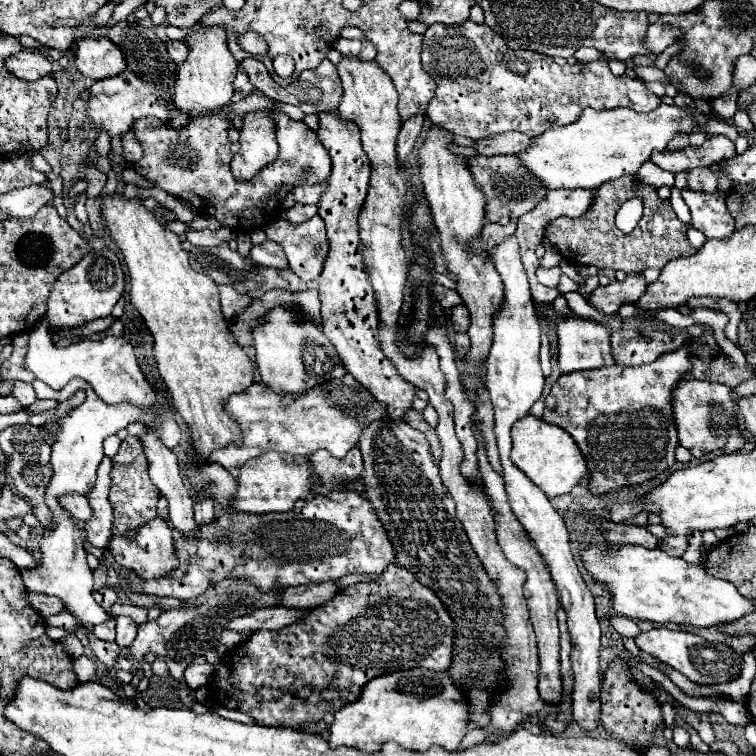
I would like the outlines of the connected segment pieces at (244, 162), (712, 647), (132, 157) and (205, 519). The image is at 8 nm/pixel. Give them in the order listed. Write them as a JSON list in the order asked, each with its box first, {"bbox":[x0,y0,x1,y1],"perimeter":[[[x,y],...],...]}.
[{"bbox":[231,110,278,182],"perimeter":[[[266,110],[248,112],[240,130],[240,150],[232,158],[231,171],[238,180],[248,182],[266,164],[278,156],[278,144],[274,136],[274,124]]]},{"bbox":[636,628,742,684],"perimeter":[[[652,628],[648,632],[640,632],[636,636],[636,646],[660,662],[672,666],[674,670],[682,672],[686,678],[690,678],[696,684],[722,684],[738,676],[740,664],[742,664],[742,654],[734,652],[726,644],[710,644],[698,634],[684,632],[684,630],[668,630],[668,628]]]},{"bbox":[122,132,142,162],"perimeter":[[[126,132],[124,136],[122,136],[122,146],[124,146],[124,160],[126,162],[138,162],[140,160],[140,156],[142,156],[142,146],[140,146],[140,142],[134,138],[134,134],[132,132]]]},{"bbox":[194,500,216,526],"perimeter":[[[206,500],[206,502],[194,504],[194,516],[196,516],[198,526],[204,526],[204,524],[214,522],[214,518],[216,518],[216,514],[214,514],[214,502]]]}]

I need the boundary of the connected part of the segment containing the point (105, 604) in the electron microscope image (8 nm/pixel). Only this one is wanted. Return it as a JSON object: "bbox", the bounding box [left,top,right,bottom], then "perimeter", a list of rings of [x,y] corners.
{"bbox":[94,586,118,610],"perimeter":[[[102,586],[100,590],[94,592],[94,600],[96,600],[104,610],[108,610],[108,608],[118,600],[118,592],[116,592],[116,588],[112,588],[112,586]]]}

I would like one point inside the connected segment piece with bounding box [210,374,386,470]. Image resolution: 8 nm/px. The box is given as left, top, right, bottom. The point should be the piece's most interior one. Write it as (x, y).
(332, 416)

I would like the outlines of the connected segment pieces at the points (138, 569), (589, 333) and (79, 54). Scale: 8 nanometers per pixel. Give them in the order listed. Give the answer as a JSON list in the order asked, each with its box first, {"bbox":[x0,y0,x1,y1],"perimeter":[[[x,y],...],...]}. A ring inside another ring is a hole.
[{"bbox":[108,518,178,582],"perimeter":[[[154,518],[146,526],[136,530],[136,538],[134,540],[130,540],[126,536],[112,536],[108,546],[110,546],[110,552],[112,552],[114,560],[120,566],[124,566],[128,570],[134,570],[146,582],[162,578],[162,576],[170,574],[172,570],[176,570],[176,566],[178,566],[172,530],[168,528],[168,524],[162,518]]]},{"bbox":[556,316,614,374],"perimeter":[[[570,316],[570,318],[558,318],[556,330],[558,330],[558,366],[564,374],[614,364],[612,348],[610,348],[610,334],[612,332],[606,326],[596,324],[592,320],[578,318],[578,316]]]},{"bbox":[76,38,126,80],"perimeter":[[[84,38],[76,46],[76,66],[92,80],[112,78],[126,70],[122,50],[108,38]]]}]

